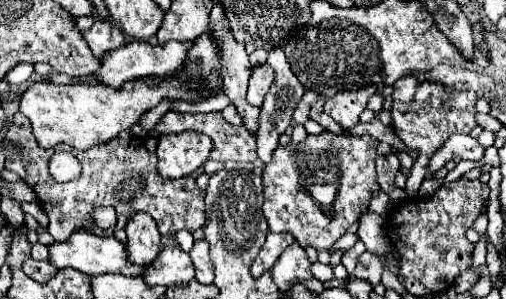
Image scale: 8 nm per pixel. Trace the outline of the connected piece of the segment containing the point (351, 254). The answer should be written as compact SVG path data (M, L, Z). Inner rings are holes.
M357 241L351 249L347 249L345 253L343 253L343 257L341 257L341 263L345 265L345 269L347 269L347 273L351 275L353 273L353 269L355 269L355 263L357 263L357 259L359 259L359 255L365 251L365 245L363 245L363 241Z

